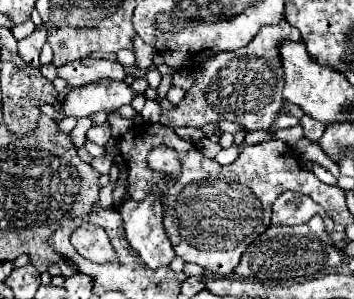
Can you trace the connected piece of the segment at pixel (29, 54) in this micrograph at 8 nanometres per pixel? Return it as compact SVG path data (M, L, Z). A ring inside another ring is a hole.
M39 25L29 37L25 37L23 41L19 41L19 55L31 63L31 65L39 65L39 53L43 43L47 41L47 29L43 25Z

